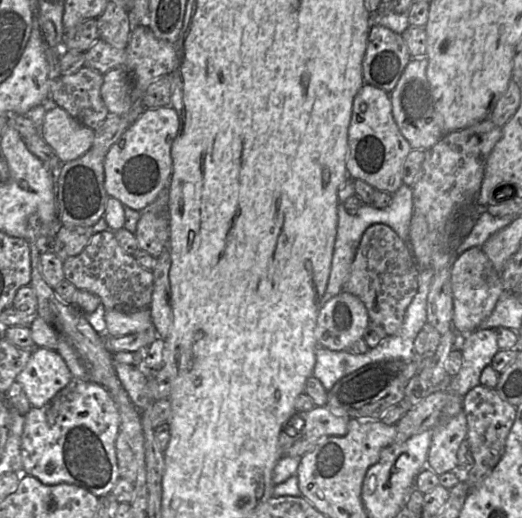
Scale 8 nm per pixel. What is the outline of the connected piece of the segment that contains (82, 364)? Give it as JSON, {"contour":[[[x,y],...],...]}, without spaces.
{"contour":[[[28,242],[30,245],[31,256],[31,280],[29,286],[33,288],[37,297],[37,313],[36,315],[42,318],[55,332],[57,336],[57,349],[56,352],[64,359],[71,375],[75,379],[79,379],[86,382],[92,382],[99,384],[107,390],[118,390],[123,387],[117,378],[114,370],[113,353],[111,353],[105,347],[105,337],[97,333],[93,327],[86,320],[85,315],[73,304],[67,304],[62,302],[54,293],[54,289],[51,288],[44,280],[41,274],[40,254],[39,248],[34,242]]]}

